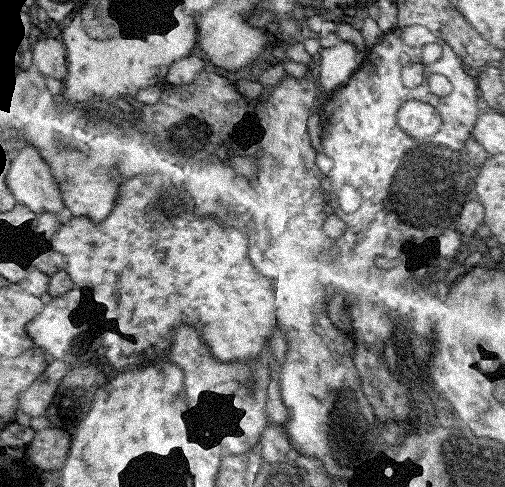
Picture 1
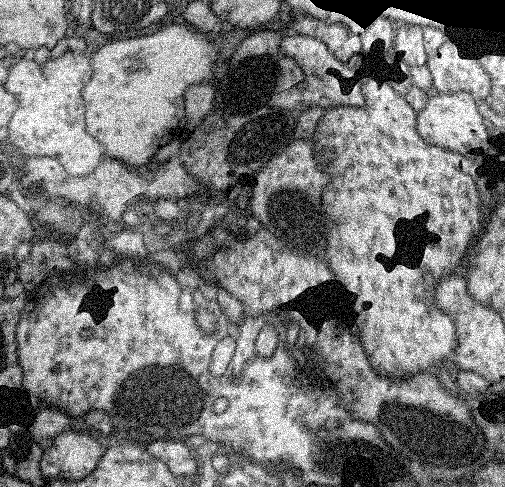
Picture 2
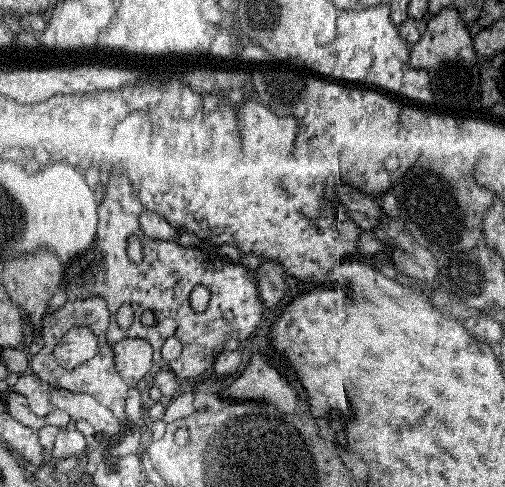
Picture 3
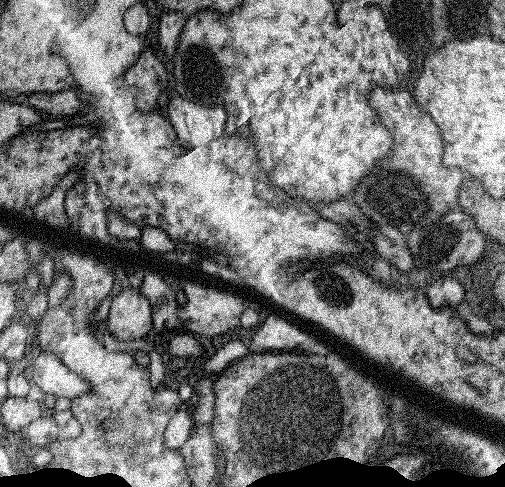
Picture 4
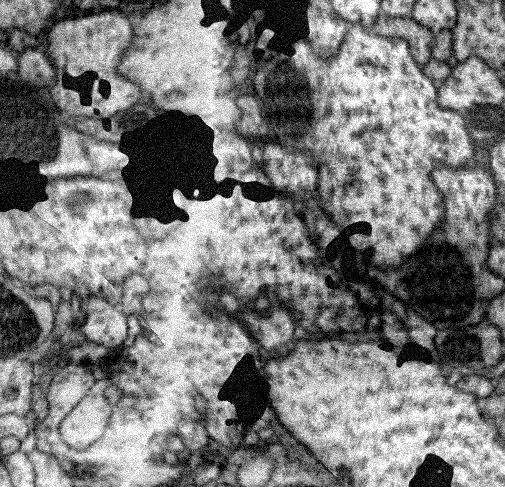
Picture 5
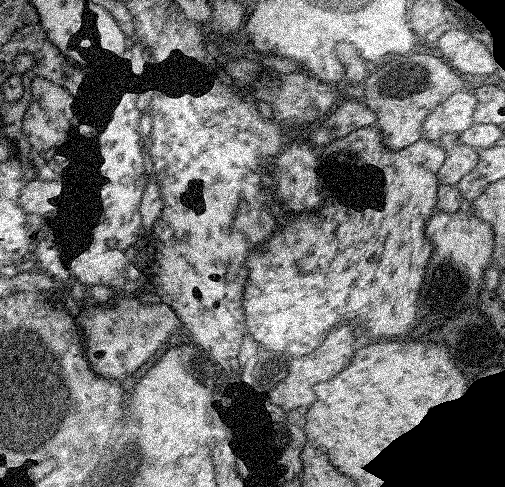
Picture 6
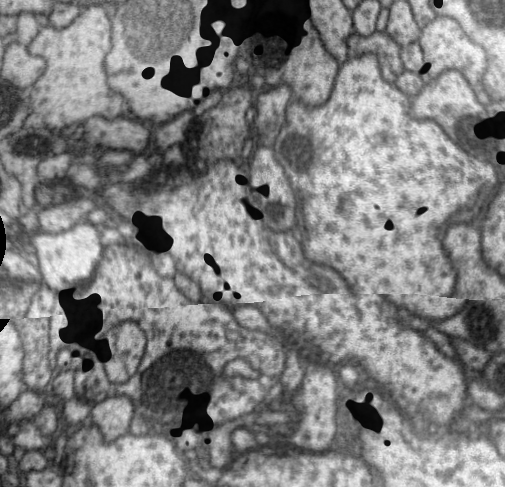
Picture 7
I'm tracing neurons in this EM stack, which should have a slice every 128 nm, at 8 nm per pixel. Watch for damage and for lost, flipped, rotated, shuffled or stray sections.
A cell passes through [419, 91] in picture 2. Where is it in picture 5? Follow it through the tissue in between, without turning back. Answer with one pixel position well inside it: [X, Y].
[437, 70]

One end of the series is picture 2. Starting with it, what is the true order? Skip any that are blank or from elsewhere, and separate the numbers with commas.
2, 1, 7, 6, 4, 3, 5

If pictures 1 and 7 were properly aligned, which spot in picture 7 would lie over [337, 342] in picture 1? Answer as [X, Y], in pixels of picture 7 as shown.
[374, 379]

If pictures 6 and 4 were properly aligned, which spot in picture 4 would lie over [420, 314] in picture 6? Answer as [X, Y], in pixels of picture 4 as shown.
[408, 49]

